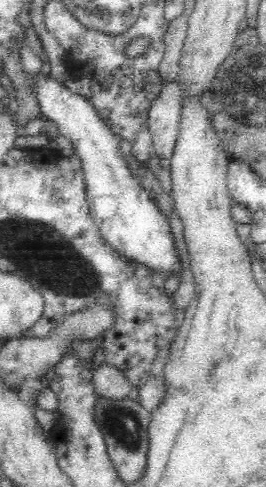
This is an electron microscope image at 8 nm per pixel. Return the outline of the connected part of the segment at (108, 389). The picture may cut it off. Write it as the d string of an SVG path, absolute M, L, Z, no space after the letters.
M102 363L93 373L94 387L99 397L117 401L135 395L136 388L115 367Z

